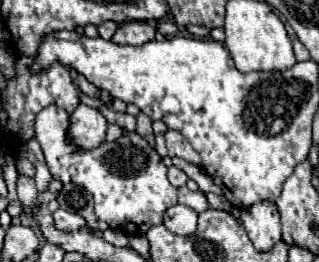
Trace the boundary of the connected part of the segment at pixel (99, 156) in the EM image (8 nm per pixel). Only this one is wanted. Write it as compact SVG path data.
M48 105L36 115L36 139L42 145L48 169L62 183L82 185L92 197L98 219L126 235L144 235L150 227L160 225L164 211L178 203L178 189L166 179L166 165L138 133L122 135L116 143L102 143L98 149L78 153L66 139L68 113L58 105Z

